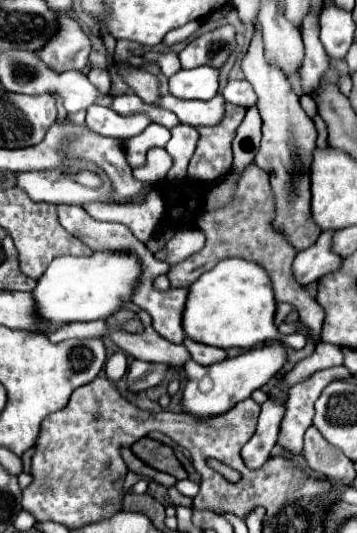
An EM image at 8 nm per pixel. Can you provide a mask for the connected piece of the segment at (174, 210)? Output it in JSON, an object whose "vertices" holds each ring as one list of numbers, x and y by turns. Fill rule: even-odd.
{"vertices":[[255,163,247,165,241,171,241,177,233,191,233,199,225,207,217,207,217,209,201,213,201,205,203,205,201,199,203,199,203,193,193,183,191,183,191,193,189,193,189,183,183,183,183,181,173,181,173,183,165,185,165,217,167,217,167,221,175,223,177,227,189,227,189,225,197,227,199,231,203,231,203,235,207,239,205,247,201,251,193,253,185,261,181,261,169,269,167,277,169,277,171,287,189,287,193,281,197,281,201,277,201,273,213,269,221,259,227,259,227,257,239,257,245,261,253,261,269,273,271,283,273,283,275,301,289,303,289,305,297,307,299,319,311,331,315,331,315,335,319,339,323,311,317,305,317,301,311,299,309,293,301,285,293,283,291,263,293,263,297,251,285,241,285,237,281,233,273,231,273,227,271,227,275,213,273,213,273,193,271,193,267,173,263,169,259,169]]}

